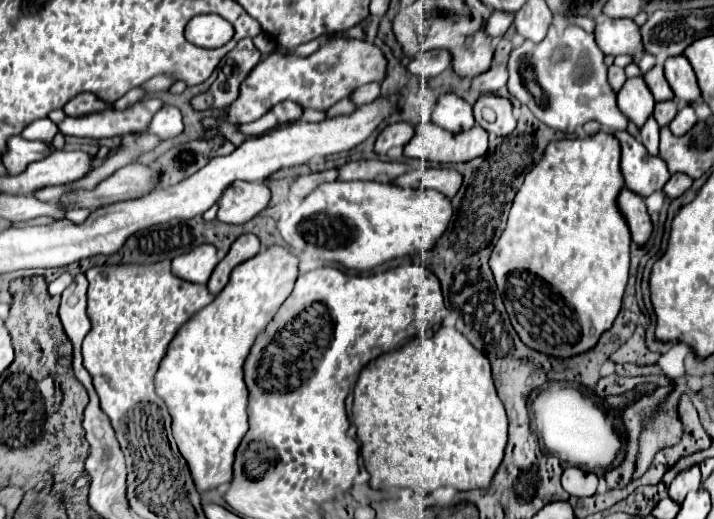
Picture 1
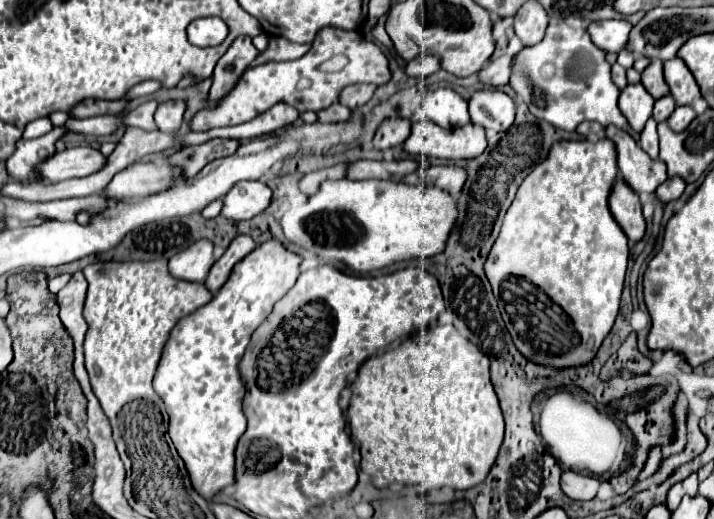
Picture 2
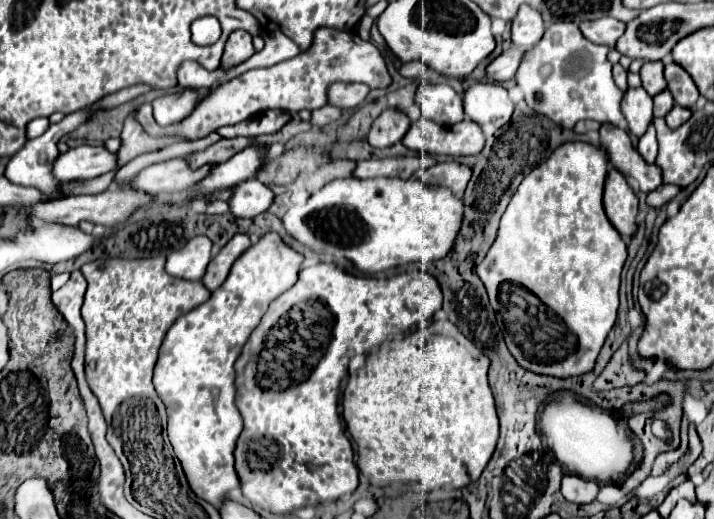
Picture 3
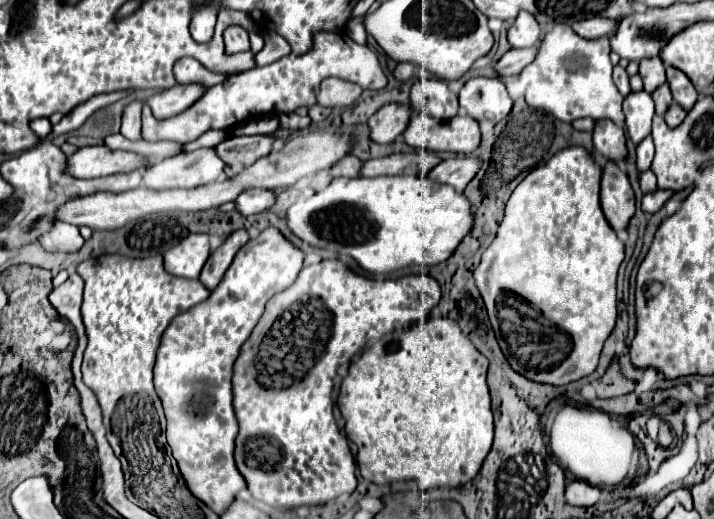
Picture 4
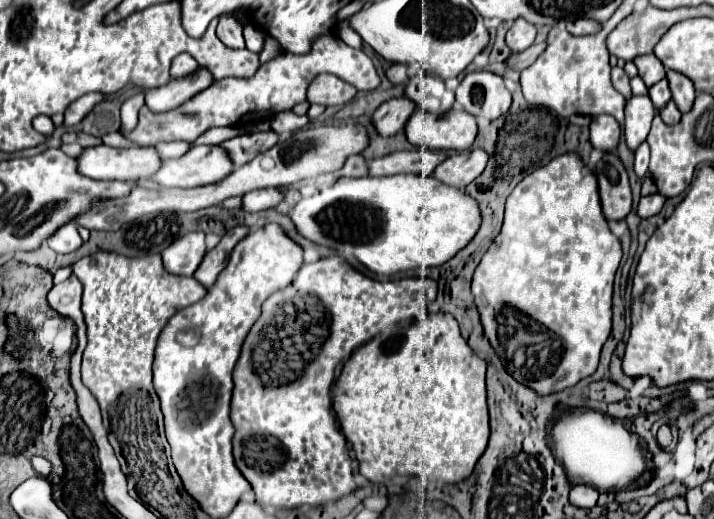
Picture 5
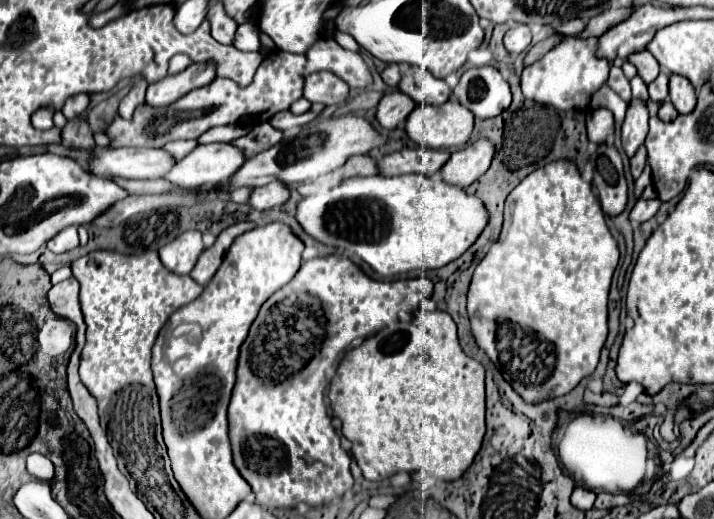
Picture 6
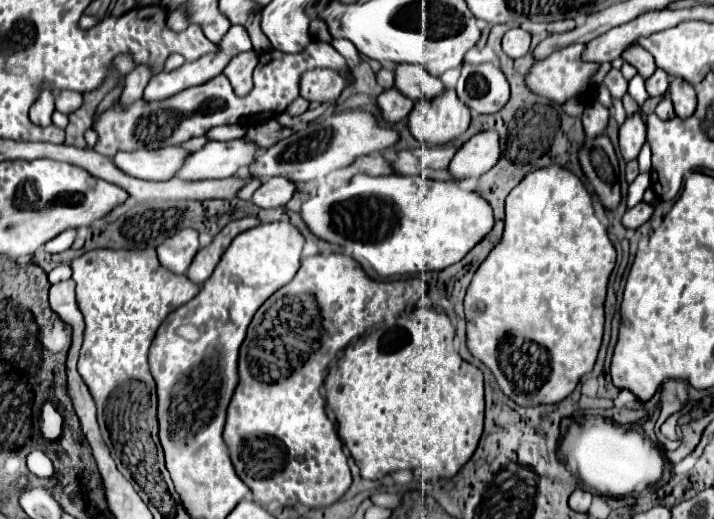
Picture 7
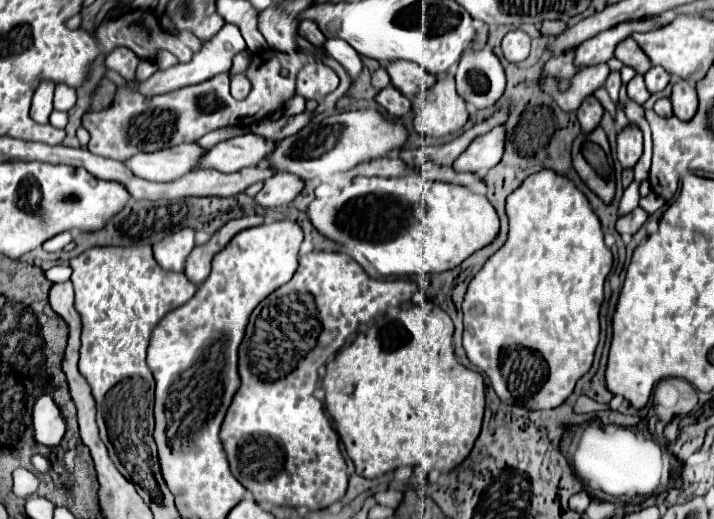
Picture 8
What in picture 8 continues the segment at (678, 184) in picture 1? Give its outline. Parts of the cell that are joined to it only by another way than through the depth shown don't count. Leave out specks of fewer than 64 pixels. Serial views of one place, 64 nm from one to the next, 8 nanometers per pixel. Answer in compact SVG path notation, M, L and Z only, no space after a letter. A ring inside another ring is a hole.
M638 206L638 208L632 210L630 214L618 218L618 222L616 222L616 230L618 230L620 234L636 234L638 228L646 222L646 218L648 218L648 212L646 212L644 208Z

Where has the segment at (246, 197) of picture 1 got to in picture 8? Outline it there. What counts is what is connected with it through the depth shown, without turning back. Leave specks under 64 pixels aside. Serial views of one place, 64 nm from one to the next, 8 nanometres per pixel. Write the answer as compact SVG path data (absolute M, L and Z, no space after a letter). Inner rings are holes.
M276 172L268 180L264 180L264 188L256 194L256 202L264 208L284 206L292 202L304 188L302 180L296 176L288 176L288 172Z

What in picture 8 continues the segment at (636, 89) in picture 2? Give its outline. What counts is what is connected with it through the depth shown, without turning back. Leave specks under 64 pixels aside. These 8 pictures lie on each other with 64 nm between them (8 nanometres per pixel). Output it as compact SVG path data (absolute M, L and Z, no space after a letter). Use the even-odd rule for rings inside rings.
M630 122L618 132L618 160L624 168L632 168L642 156L642 130Z

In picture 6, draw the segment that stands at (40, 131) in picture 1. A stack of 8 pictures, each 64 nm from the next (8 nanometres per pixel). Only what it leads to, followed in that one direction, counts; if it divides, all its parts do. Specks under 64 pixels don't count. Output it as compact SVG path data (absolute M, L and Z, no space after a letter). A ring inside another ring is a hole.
M40 108L38 112L34 112L31 118L32 125L38 130L47 130L54 126L53 110L51 108Z

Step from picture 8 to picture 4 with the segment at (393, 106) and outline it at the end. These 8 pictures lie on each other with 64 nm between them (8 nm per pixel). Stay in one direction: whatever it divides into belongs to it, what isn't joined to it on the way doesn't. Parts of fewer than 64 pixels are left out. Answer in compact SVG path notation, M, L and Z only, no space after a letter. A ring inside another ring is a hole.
M386 104L368 120L370 138L376 144L390 144L406 130L408 122L410 122L410 106Z

